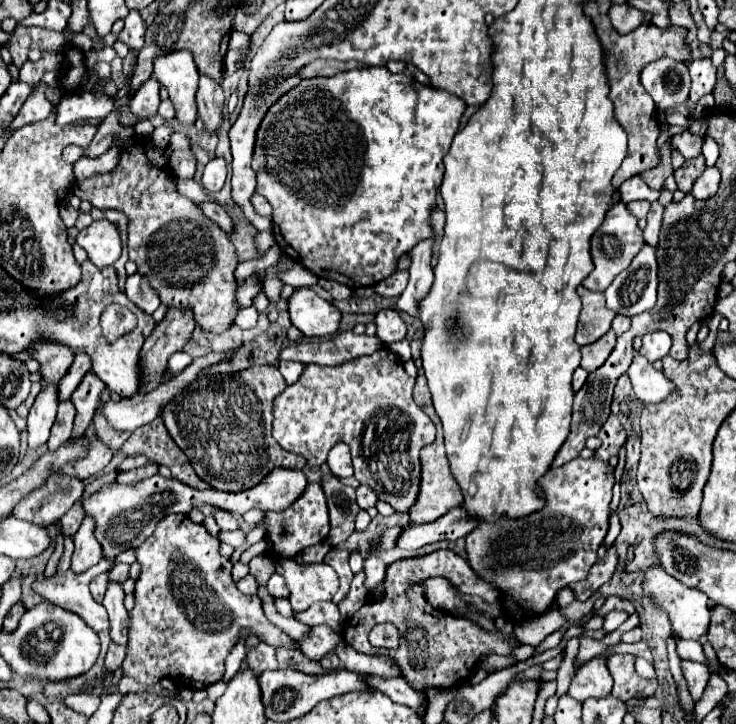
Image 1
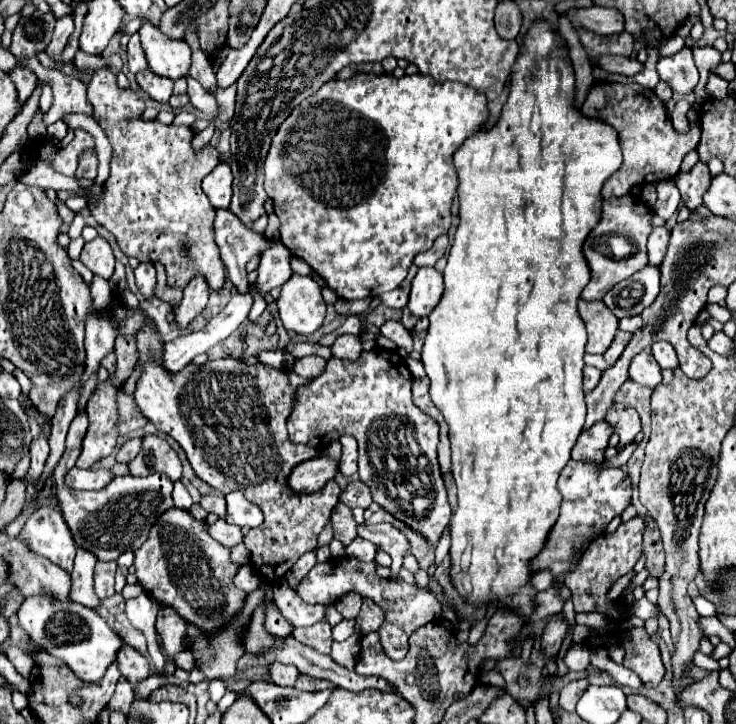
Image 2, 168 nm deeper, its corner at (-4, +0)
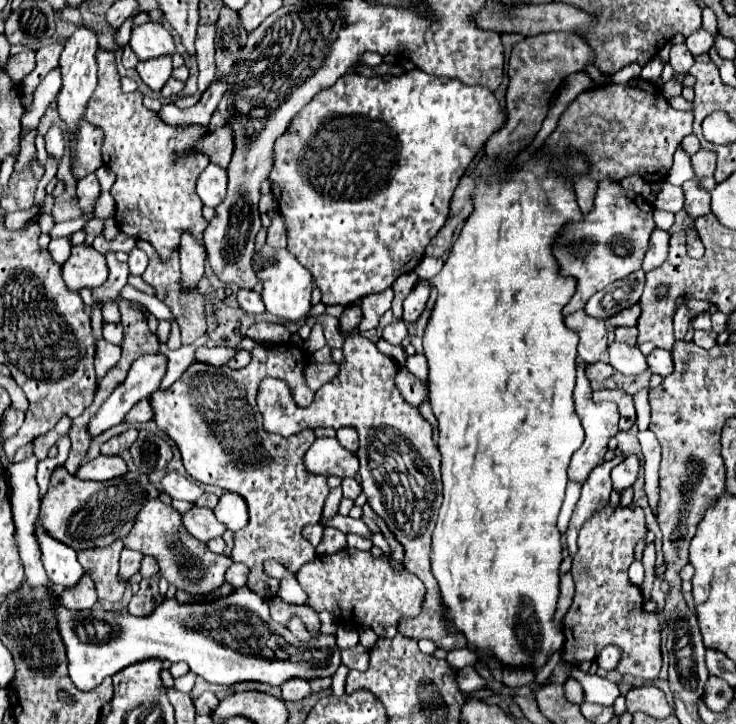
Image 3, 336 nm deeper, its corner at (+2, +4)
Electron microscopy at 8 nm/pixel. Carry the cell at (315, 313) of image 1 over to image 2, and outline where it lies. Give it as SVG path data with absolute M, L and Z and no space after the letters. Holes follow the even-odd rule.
M292 274L282 284L276 306L284 328L304 336L316 332L326 316L326 304L320 294L320 286L312 276Z

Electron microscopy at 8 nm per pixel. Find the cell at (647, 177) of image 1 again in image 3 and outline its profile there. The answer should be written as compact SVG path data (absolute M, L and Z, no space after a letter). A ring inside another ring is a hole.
M670 80L670 82L666 82L664 86L662 86L662 96L670 102L674 96L680 96L680 92L682 92L682 84L680 82L676 82L676 80Z

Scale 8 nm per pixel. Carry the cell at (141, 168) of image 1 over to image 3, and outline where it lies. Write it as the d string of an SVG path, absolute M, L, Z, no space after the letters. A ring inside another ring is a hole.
M100 48L96 60L98 60L98 86L90 98L90 104L86 106L84 118L90 124L96 124L98 128L104 130L102 158L104 164L116 174L116 182L112 184L110 190L116 202L116 214L114 214L116 224L124 234L150 242L156 248L156 252L162 256L162 260L168 260L170 252L178 250L182 232L190 232L198 240L198 244L204 244L204 230L208 222L202 216L202 200L196 194L196 178L210 164L210 158L204 152L194 152L194 144L208 132L208 128L194 124L170 126L162 122L156 112L142 106L140 90L134 90L130 94L124 94L120 90L120 76L116 72L116 62L112 52Z

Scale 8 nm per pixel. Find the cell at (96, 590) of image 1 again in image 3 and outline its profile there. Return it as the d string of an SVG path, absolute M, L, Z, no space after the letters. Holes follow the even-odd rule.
M116 540L106 548L92 548L78 552L78 562L94 580L100 600L108 602L122 600L126 588L126 584L118 580L118 558L122 548L124 548L122 540Z

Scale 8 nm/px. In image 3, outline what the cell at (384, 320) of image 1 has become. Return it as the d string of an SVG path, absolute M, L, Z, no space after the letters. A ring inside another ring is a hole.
M396 320L394 324L388 324L382 332L382 338L390 344L402 344L402 340L408 338L408 330L406 330L406 324L402 320Z

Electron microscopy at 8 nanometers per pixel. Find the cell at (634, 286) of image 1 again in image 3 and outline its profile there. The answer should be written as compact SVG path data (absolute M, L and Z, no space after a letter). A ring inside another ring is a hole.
M644 270L632 272L630 276L616 280L614 284L596 292L588 300L588 304L584 308L586 314L608 320L610 316L618 314L622 308L630 308L630 304L636 304L640 300L642 290L644 290L644 280L646 280Z

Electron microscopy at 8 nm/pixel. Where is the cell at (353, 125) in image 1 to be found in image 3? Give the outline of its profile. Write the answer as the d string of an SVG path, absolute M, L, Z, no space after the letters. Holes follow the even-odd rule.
M422 70L404 72L400 76L392 76L390 80L384 80L380 76L362 76L356 72L344 74L334 86L324 88L302 108L302 112L290 122L290 128L278 136L274 144L274 164L270 170L270 186L272 194L278 204L278 212L284 218L286 236L288 236L288 252L296 256L296 260L310 270L316 286L322 290L322 302L328 304L342 304L350 306L352 302L390 288L394 280L416 268L416 264L424 256L424 248L430 244L430 240L438 234L438 230L444 226L444 220L448 216L450 198L458 186L460 176L468 168L468 164L474 160L474 156L480 152L480 148L486 144L490 134L498 130L506 120L506 114L494 94L488 88L482 86L464 86L460 80L454 78L442 78L442 76L430 76Z

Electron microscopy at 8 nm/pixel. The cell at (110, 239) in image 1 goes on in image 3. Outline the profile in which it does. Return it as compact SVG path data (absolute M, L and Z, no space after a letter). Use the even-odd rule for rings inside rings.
M88 244L72 246L72 256L62 266L64 282L70 290L80 290L84 286L96 288L106 282L108 266L104 256Z

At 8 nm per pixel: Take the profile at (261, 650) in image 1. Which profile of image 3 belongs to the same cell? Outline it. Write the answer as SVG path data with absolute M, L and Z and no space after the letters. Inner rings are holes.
M298 678L286 680L286 684L282 684L280 688L282 688L282 698L284 700L300 700L300 698L310 694L308 680L298 680Z

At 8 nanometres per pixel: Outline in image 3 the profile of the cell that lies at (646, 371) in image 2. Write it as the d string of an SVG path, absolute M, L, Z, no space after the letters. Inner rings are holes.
M612 342L610 348L610 364L614 370L626 376L638 376L648 370L646 356L638 350L638 346L622 344L622 342Z

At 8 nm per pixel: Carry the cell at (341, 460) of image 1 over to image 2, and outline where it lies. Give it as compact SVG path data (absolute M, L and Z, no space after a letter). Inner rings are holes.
M340 436L342 458L340 458L340 474L350 478L358 470L358 446L354 436Z

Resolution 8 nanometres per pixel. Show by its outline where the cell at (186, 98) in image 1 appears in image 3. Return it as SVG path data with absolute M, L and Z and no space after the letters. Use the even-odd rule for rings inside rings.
M148 22L132 30L130 48L140 60L152 60L158 56L172 56L176 52L172 34L158 22Z

